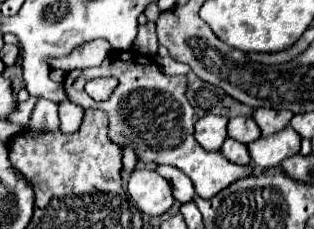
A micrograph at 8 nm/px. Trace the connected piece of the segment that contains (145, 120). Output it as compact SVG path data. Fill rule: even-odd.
M111 51L107 59L95 69L79 69L65 75L63 81L65 93L69 101L75 105L91 105L101 109L109 115L109 139L115 141L119 147L131 143L135 147L137 159L143 163L163 163L173 165L189 175L193 187L199 197L211 199L221 189L231 185L233 181L253 173L253 167L241 167L227 159L221 153L211 153L199 147L193 137L193 107L185 97L187 91L187 77L177 75L169 77L161 73L155 59L141 55L139 51ZM95 77L115 77L119 85L115 87L113 95L107 101L95 101L85 93L85 83ZM141 129L147 129L145 133Z

